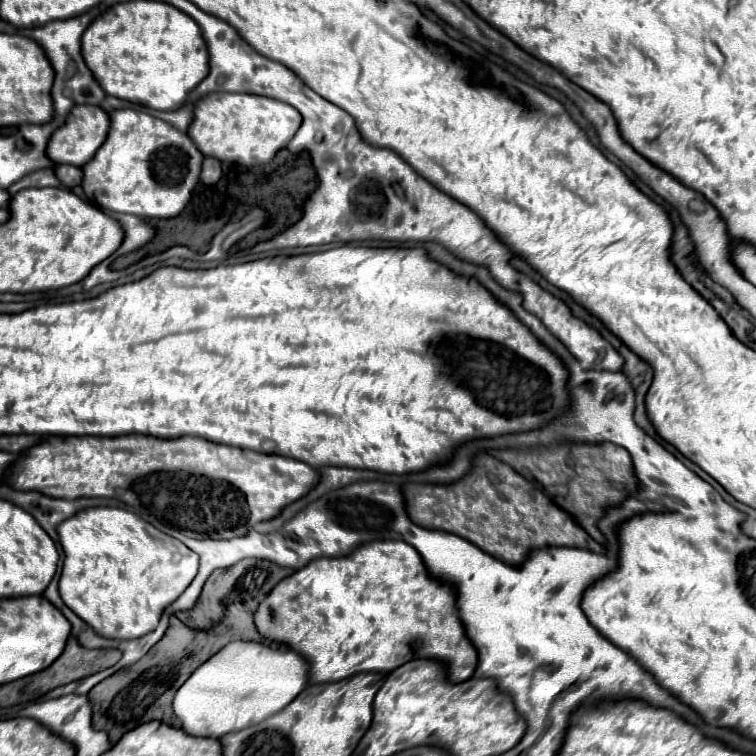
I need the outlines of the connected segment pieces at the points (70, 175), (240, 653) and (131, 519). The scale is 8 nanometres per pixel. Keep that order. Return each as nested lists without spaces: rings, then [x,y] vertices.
[[[60,164],[54,168],[56,178],[62,182],[62,186],[70,188],[70,186],[78,186],[82,182],[82,170],[70,164]]]
[[[232,642],[206,660],[178,690],[174,714],[192,736],[220,738],[266,720],[288,706],[306,686],[308,662],[294,650],[272,650],[264,644]]]
[[[86,508],[60,522],[56,530],[66,556],[60,596],[104,638],[132,640],[152,632],[164,608],[188,588],[198,572],[198,556],[192,550],[122,508]]]

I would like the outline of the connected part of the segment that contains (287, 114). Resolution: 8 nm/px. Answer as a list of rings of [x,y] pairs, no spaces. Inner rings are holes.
[[[214,92],[202,96],[194,106],[194,120],[188,134],[204,156],[214,156],[220,162],[234,162],[240,166],[268,164],[274,154],[284,148],[296,134],[300,114],[280,100],[250,94]]]

